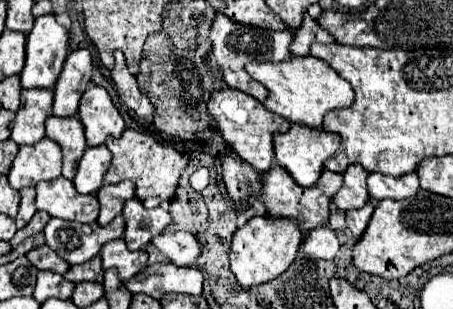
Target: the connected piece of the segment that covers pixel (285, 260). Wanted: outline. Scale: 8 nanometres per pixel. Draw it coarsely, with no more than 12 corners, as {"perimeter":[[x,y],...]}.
{"perimeter":[[253,217],[235,231],[243,289],[287,271],[305,235],[293,219]]}

